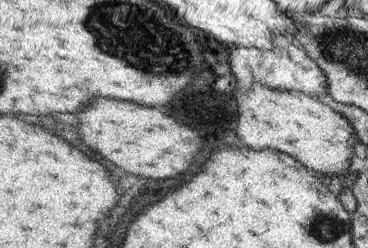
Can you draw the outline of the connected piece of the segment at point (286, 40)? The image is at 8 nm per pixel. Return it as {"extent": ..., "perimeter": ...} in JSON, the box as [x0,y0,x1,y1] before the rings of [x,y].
{"extent":[258,36,329,98],"perimeter":[[[273,36],[274,49],[266,49],[262,52],[262,76],[258,74],[258,81],[270,85],[273,89],[280,91],[302,91],[306,94],[318,98],[319,95],[329,94],[329,81],[326,80],[325,73],[319,68],[314,59],[298,46],[289,36]]]}

